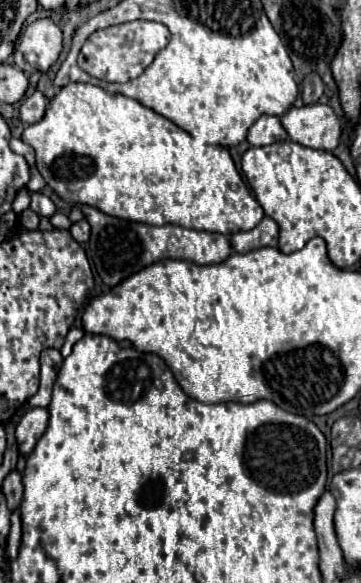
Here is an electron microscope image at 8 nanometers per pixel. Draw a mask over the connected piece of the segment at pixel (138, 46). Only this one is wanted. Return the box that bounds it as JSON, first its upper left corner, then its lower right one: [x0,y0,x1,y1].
[77,22,169,82]

